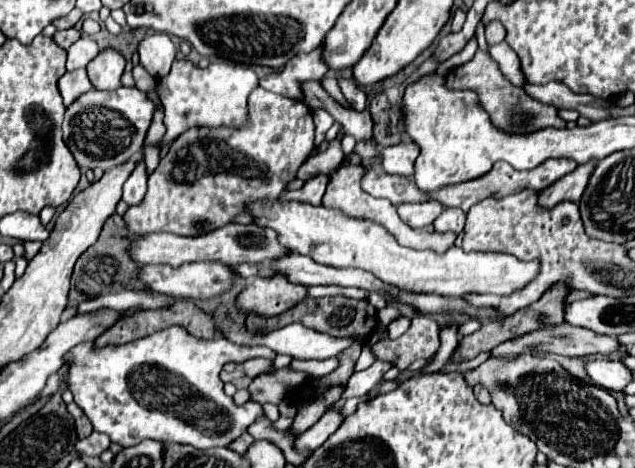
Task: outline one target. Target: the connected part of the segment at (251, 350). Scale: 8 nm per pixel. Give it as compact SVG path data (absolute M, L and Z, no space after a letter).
M171 326L123 346L93 350L93 344L79 344L65 360L71 362L69 390L73 392L75 404L91 420L95 432L107 434L111 442L123 448L151 438L207 450L227 446L259 416L265 416L263 406L257 402L235 406L233 398L225 396L219 378L225 362L235 360L243 364L257 356L273 360L275 352L263 346L237 346L223 336L199 340L185 328Z

